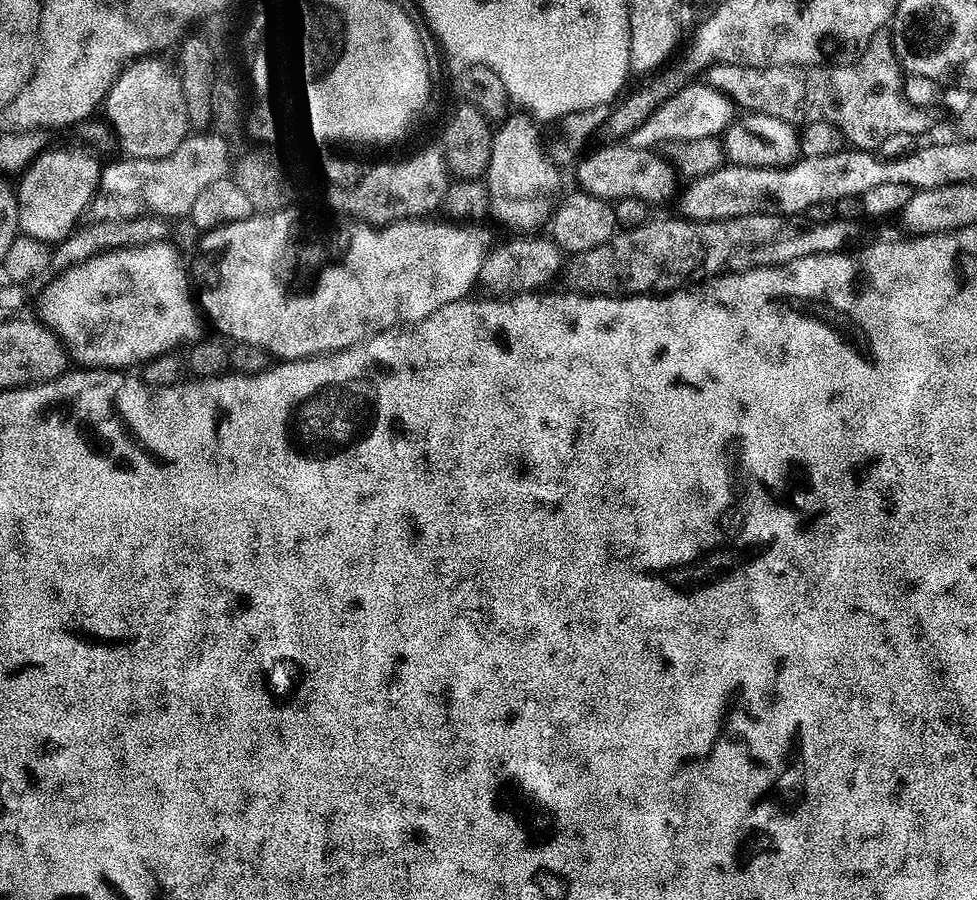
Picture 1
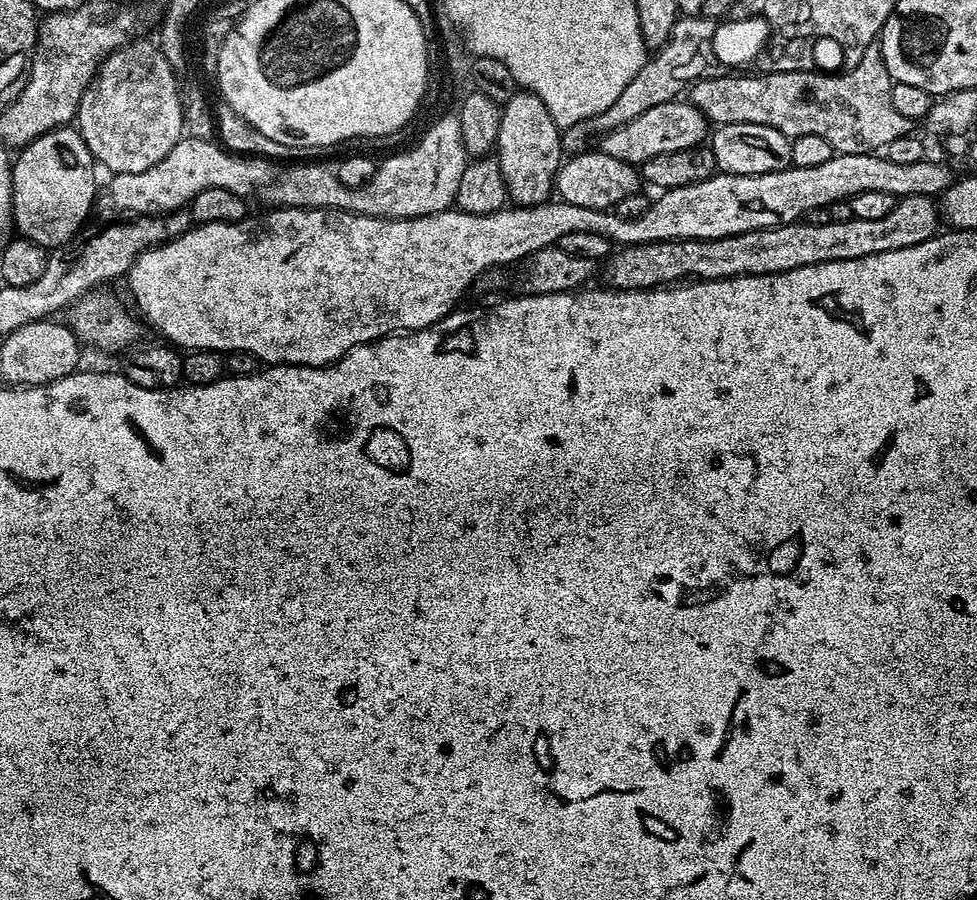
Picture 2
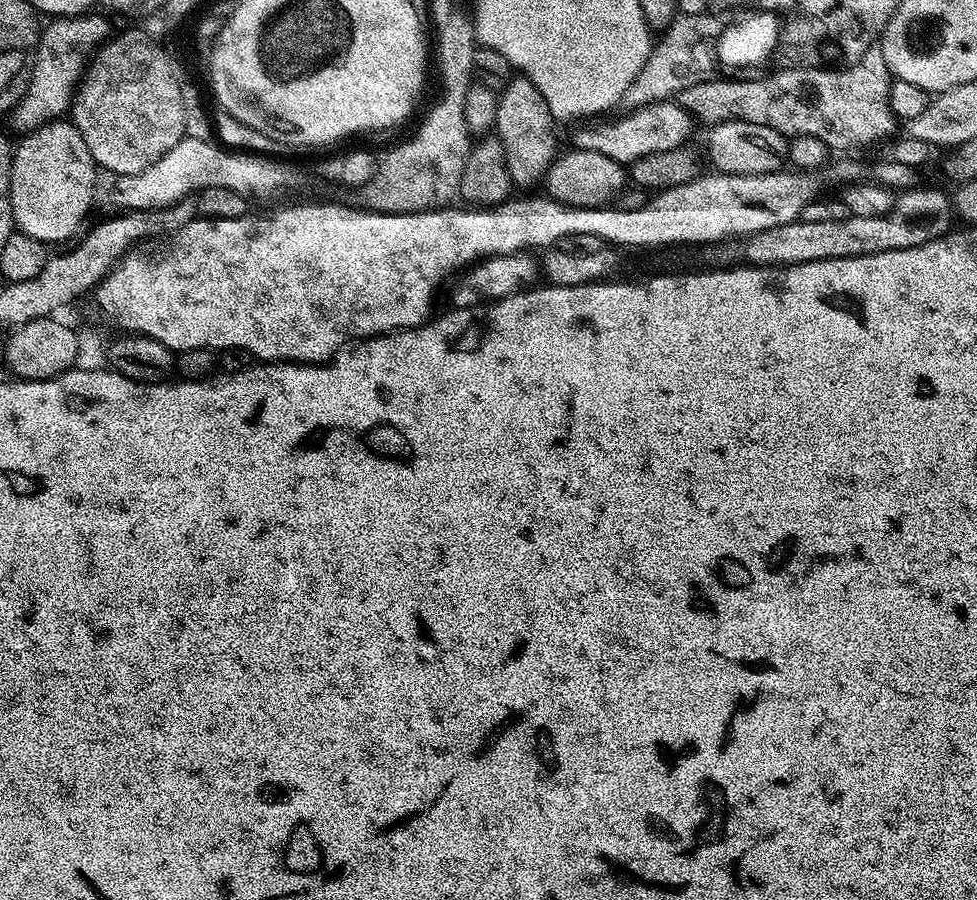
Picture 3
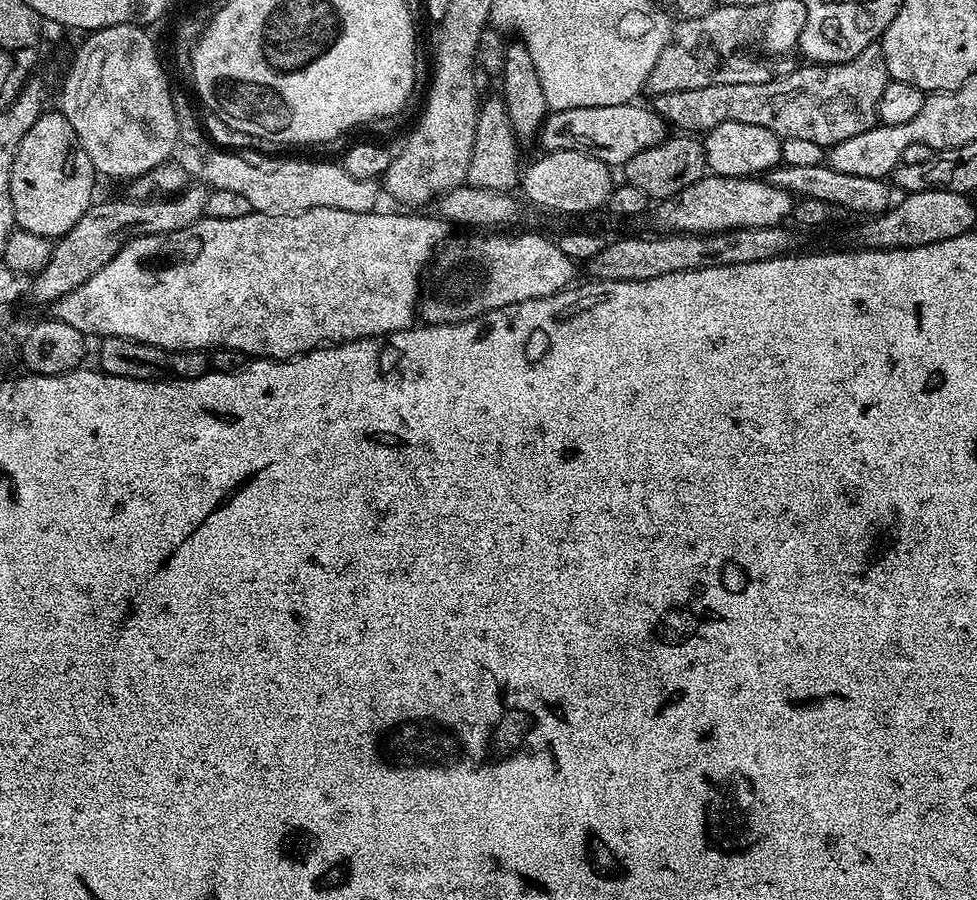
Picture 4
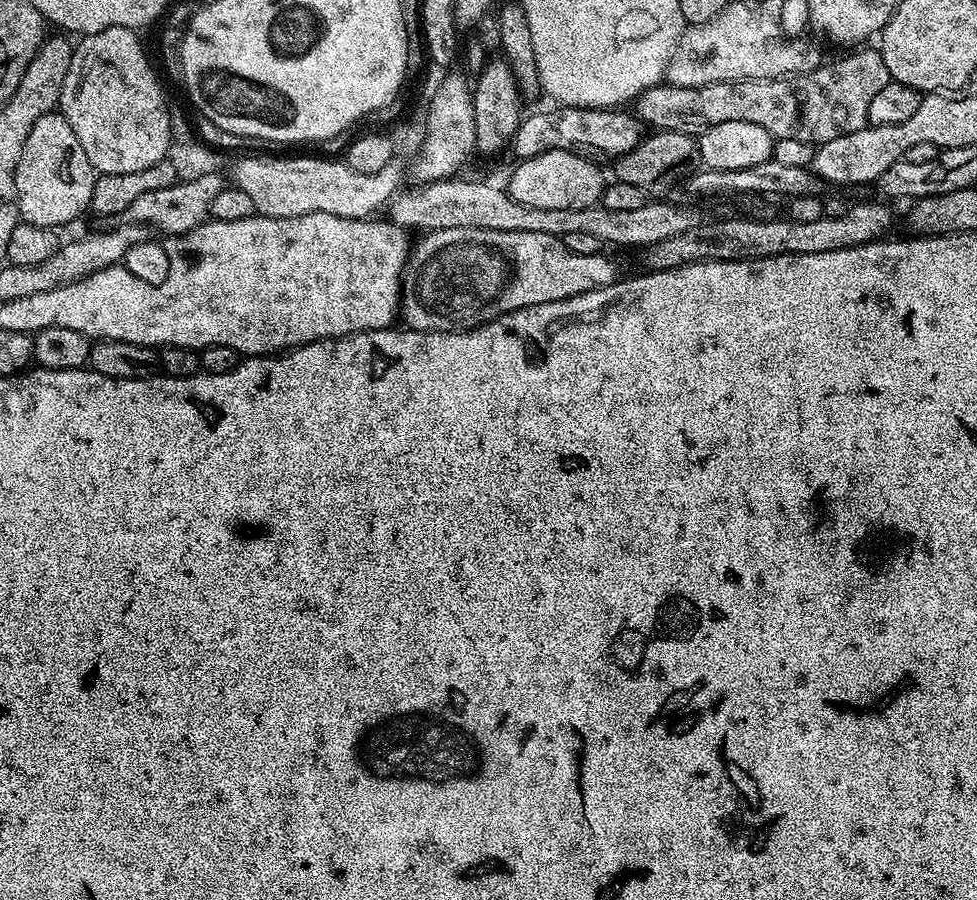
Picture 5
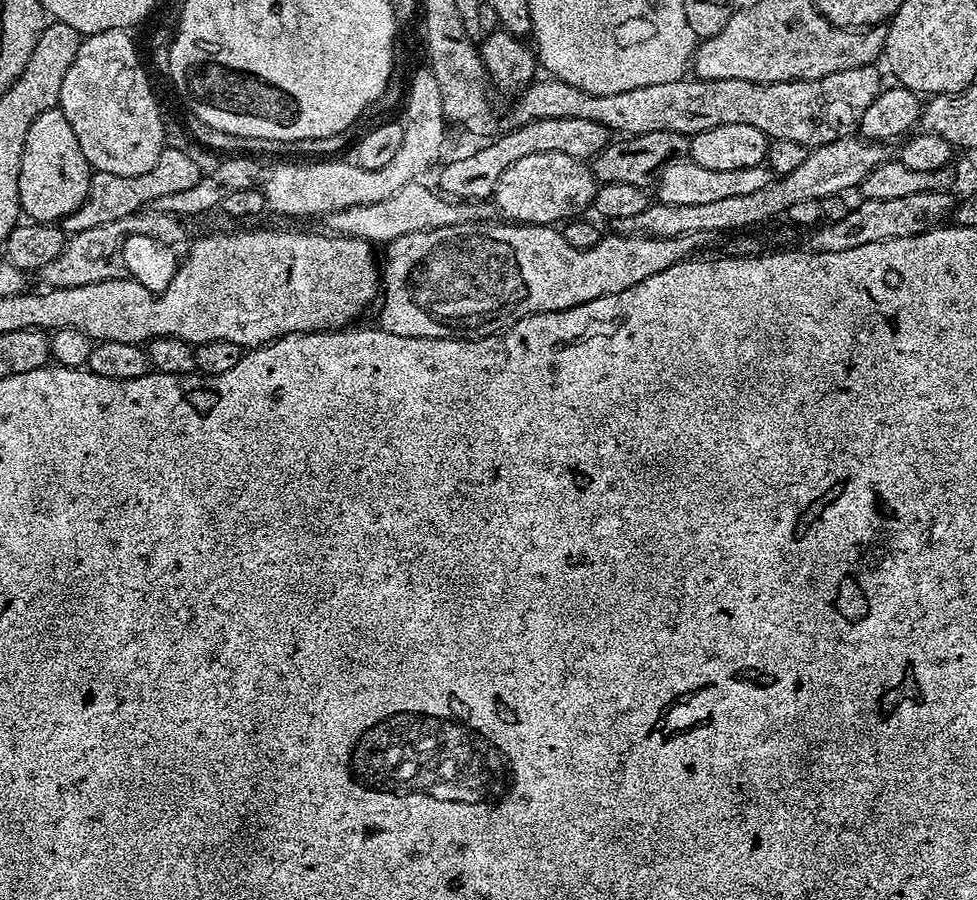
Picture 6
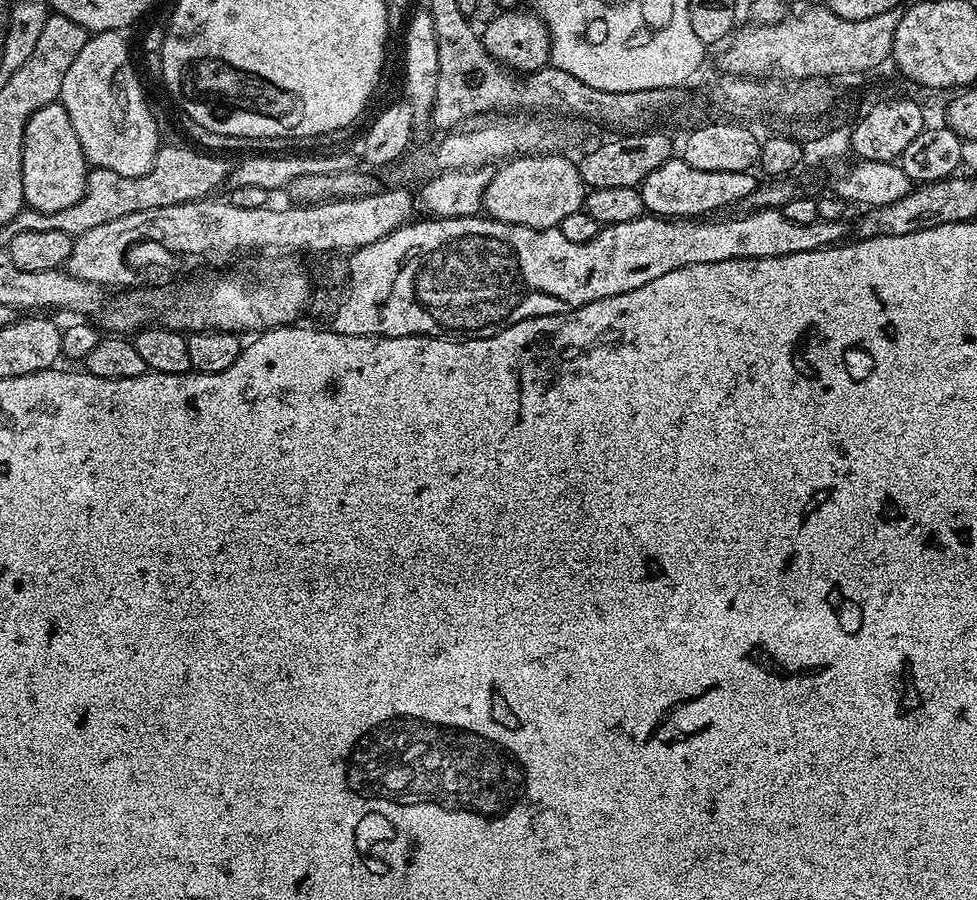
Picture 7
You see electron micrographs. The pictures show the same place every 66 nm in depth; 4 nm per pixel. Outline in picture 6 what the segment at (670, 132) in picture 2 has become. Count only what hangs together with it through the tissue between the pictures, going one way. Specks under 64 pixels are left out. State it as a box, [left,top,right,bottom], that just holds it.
[435,118,610,200]

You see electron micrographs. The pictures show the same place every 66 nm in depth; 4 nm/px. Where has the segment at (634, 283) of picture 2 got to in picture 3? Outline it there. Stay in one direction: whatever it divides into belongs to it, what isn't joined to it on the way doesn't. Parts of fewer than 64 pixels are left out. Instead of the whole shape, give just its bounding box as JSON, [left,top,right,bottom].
[746,186,954,266]

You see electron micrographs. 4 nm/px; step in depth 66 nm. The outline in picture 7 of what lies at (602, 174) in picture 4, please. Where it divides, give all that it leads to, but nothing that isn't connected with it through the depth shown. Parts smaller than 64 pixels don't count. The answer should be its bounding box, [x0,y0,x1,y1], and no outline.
[483,154,586,228]

